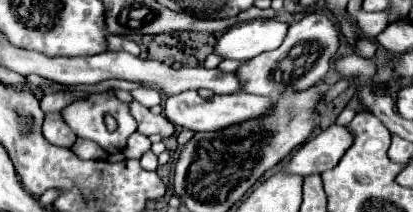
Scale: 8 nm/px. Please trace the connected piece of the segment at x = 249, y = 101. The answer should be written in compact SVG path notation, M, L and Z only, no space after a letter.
M135 88L131 90L133 100L137 100L139 104L143 104L145 108L153 108L153 106L161 106L163 108L163 116L167 120L171 120L175 126L181 128L189 128L193 132L209 132L209 130L223 130L231 124L239 124L243 120L249 118L257 118L269 112L269 108L273 106L275 98L267 98L267 96L255 96L255 94L229 94L229 96L221 96L221 94L213 94L211 98L201 98L197 94L197 90L185 90L181 94L173 94L173 96L163 96L159 94L159 90L155 88Z

